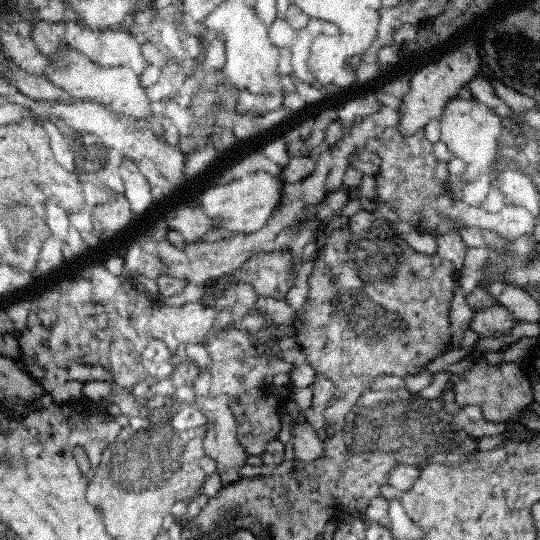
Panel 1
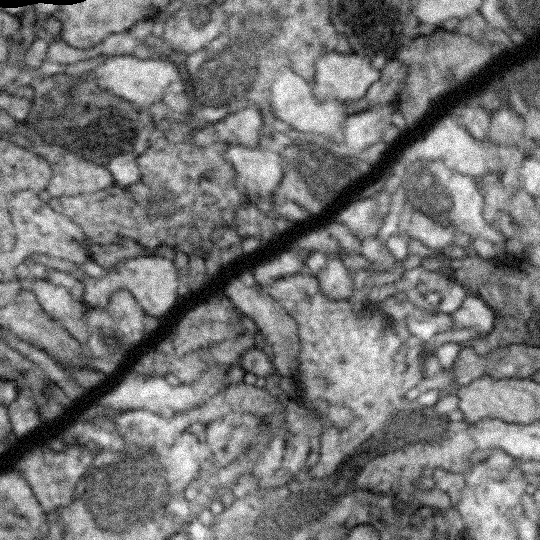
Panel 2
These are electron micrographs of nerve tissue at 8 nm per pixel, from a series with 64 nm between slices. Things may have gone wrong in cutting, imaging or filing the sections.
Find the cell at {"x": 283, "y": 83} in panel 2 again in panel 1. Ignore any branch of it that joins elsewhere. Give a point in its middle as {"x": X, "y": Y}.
{"x": 252, "y": 61}

